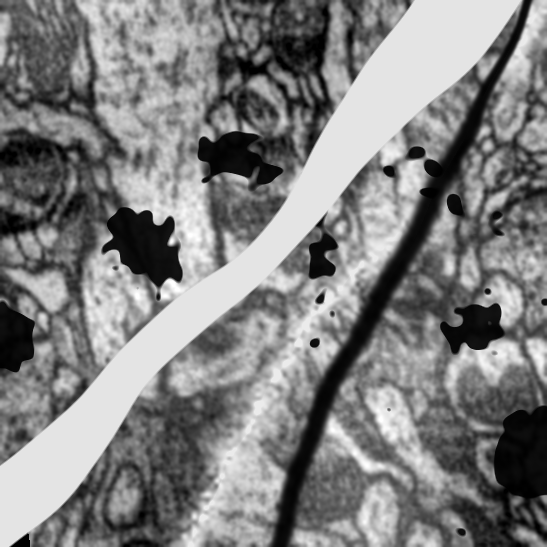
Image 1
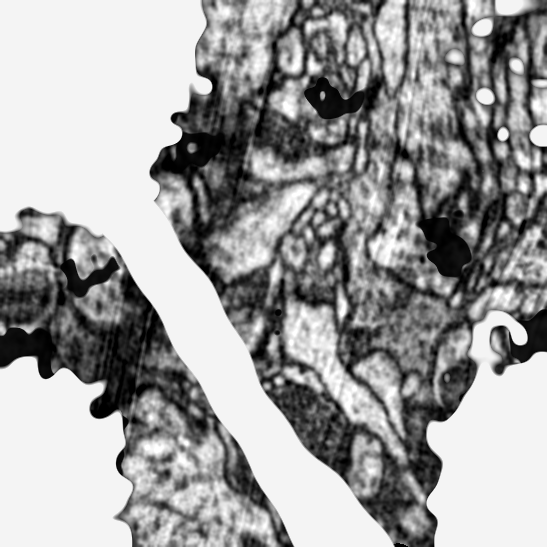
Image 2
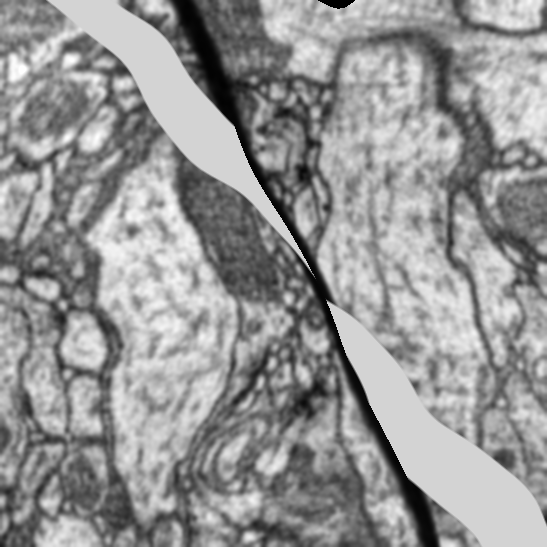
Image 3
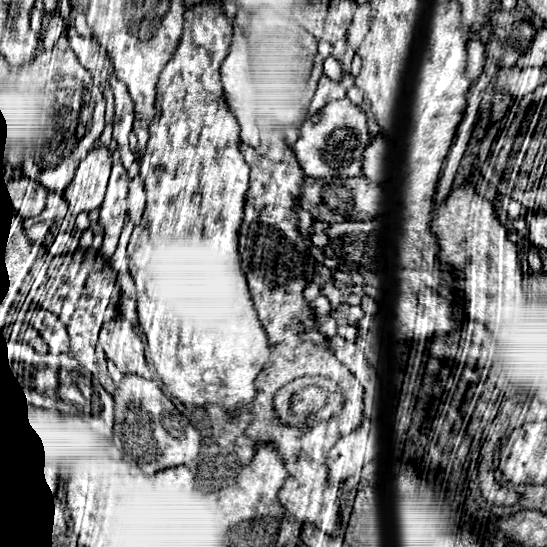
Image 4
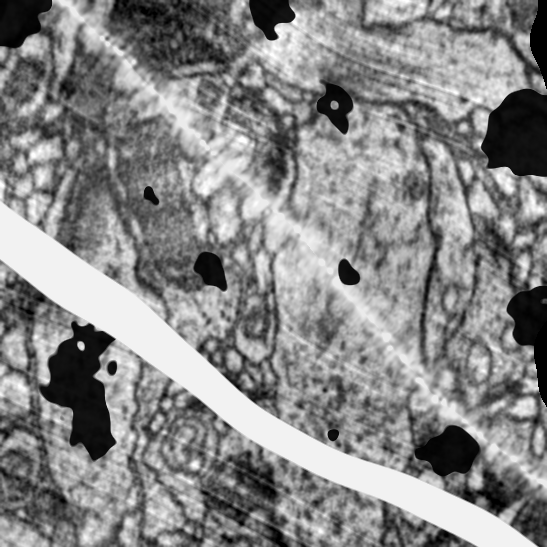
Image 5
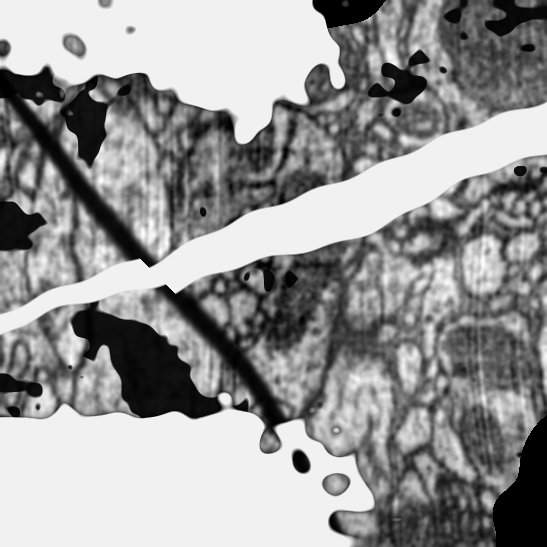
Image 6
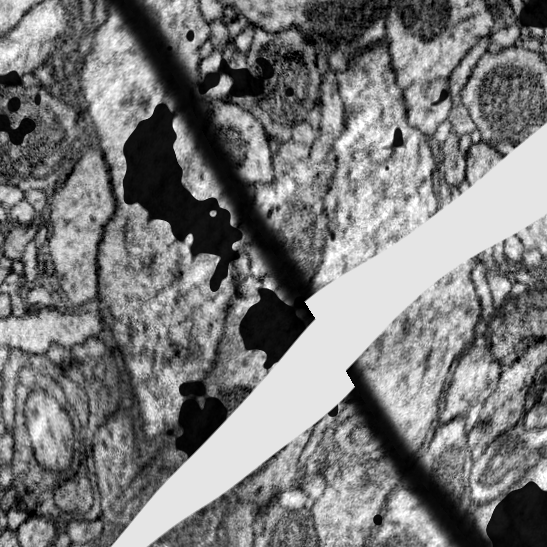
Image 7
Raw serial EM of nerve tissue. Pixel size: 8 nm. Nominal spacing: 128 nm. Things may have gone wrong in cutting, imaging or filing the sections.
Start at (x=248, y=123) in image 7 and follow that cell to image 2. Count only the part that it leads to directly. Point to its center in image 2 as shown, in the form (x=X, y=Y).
(x=328, y=40)

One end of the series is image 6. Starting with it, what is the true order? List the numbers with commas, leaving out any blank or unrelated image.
6, 5, 3, 7, 4, 1, 2

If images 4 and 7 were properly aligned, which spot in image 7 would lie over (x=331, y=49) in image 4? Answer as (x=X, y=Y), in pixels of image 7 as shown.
(x=239, y=40)

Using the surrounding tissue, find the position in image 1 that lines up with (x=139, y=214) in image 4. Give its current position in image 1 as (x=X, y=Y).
(x=472, y=175)

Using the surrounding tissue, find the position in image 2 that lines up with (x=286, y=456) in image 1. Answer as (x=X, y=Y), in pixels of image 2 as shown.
(x=188, y=410)

